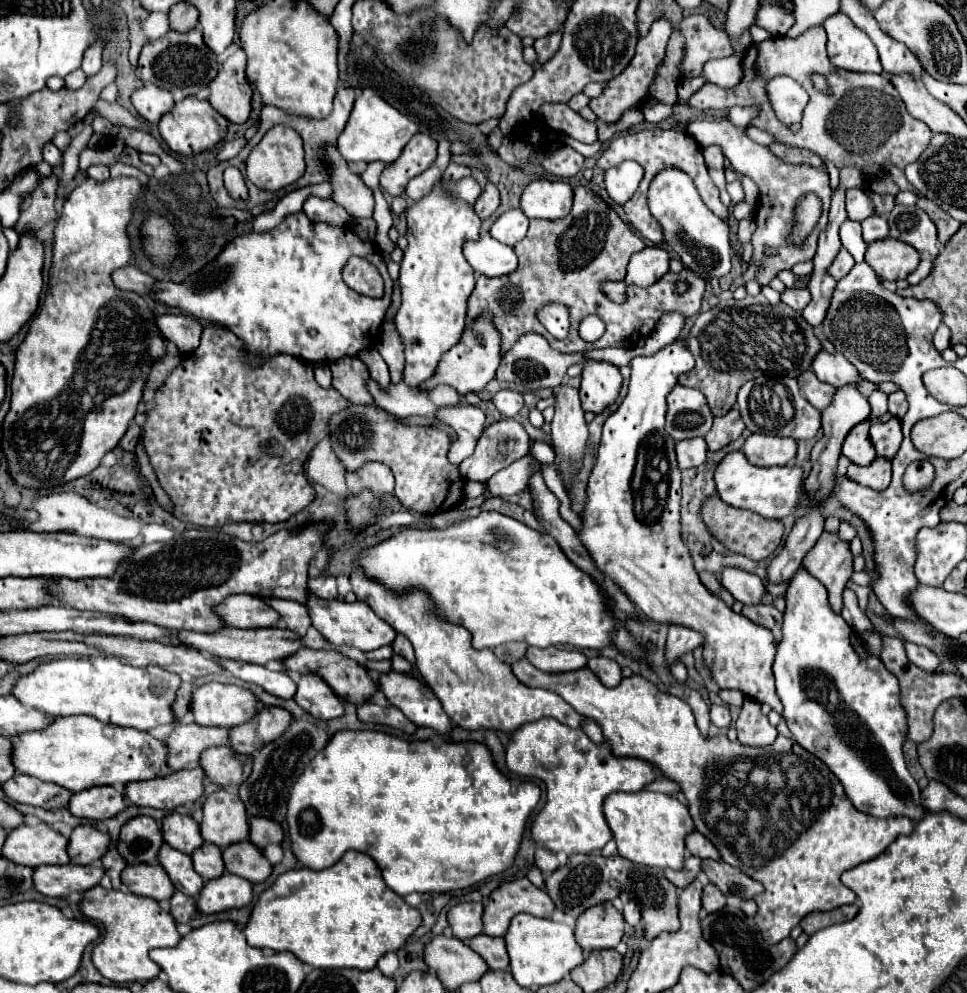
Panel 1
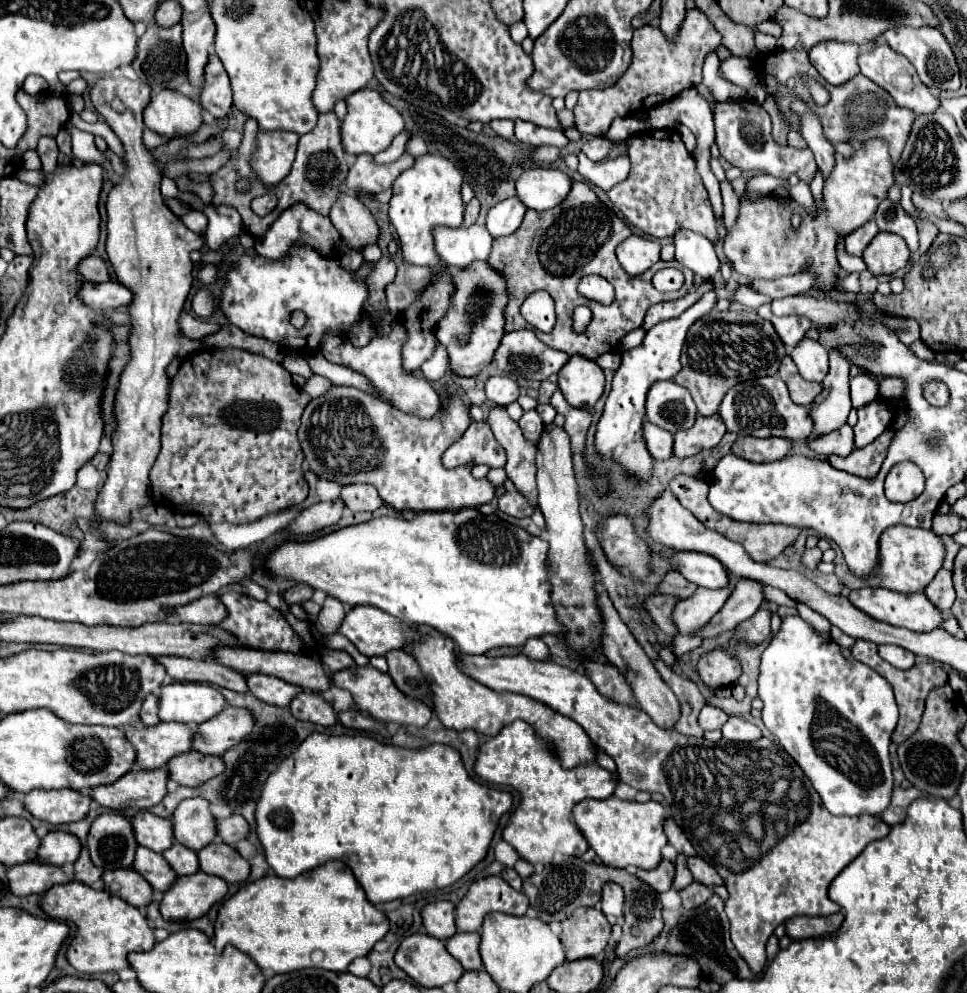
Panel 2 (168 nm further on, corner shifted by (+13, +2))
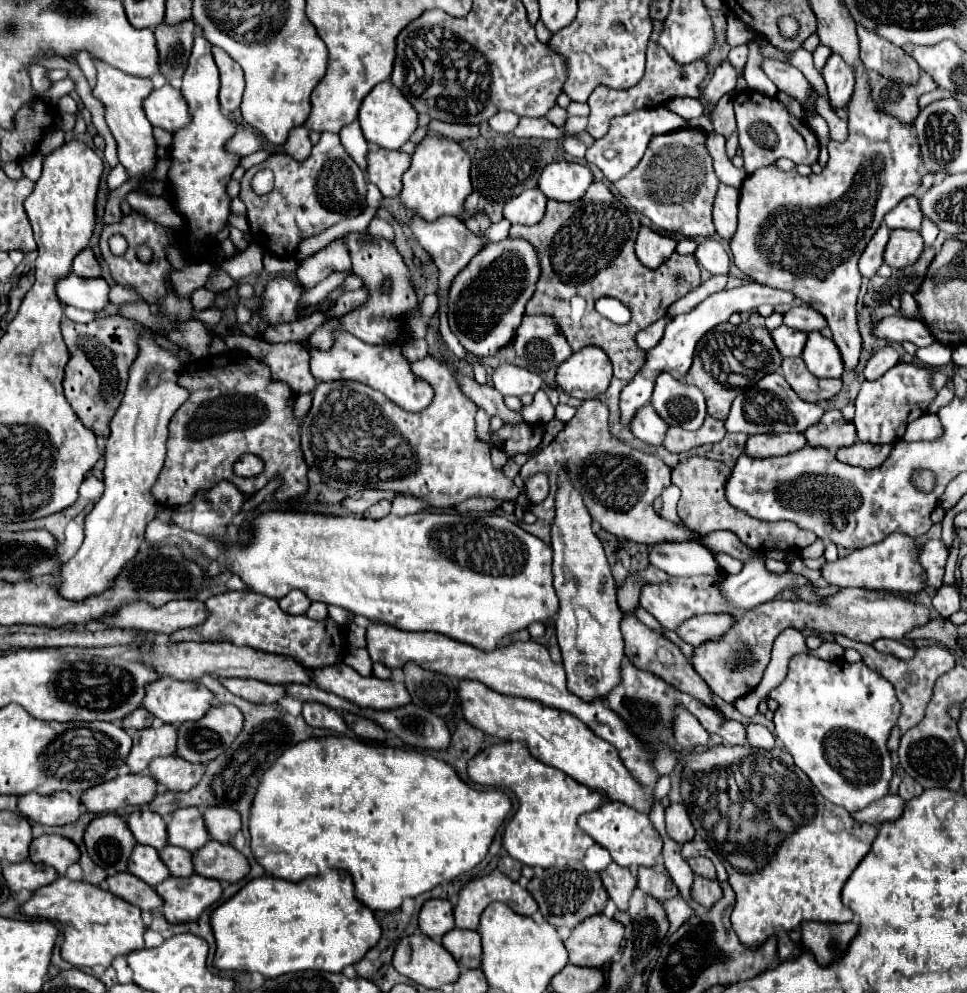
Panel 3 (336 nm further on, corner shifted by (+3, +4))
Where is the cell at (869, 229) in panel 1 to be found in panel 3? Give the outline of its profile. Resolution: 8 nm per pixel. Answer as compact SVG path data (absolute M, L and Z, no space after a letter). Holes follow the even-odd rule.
M881 224L859 258L859 272L863 276L871 278L875 274L875 270L883 264L883 250L887 246L887 240L889 240L889 228L885 224Z

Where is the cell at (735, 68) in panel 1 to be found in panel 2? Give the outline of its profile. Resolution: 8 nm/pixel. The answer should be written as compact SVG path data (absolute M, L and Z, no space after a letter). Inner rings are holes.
M729 56L727 64L721 64L721 70L723 70L723 74L727 76L729 82L741 86L745 92L759 84L759 76L757 76L753 64L749 64L747 58Z

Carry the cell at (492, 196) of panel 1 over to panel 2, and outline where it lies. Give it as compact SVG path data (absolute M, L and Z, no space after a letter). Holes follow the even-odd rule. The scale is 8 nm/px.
M473 198L473 200L471 200L467 206L465 206L463 226L471 226L471 224L475 224L477 216L479 216L479 200L477 200L477 198Z

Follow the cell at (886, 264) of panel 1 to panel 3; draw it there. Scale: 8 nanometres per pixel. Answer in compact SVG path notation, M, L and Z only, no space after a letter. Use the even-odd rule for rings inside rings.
M891 230L891 238L885 248L885 264L899 270L917 262L923 252L923 238L911 230Z

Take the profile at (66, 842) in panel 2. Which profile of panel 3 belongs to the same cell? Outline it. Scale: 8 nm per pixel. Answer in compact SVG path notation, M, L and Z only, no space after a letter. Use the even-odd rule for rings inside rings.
M43 834L43 836L35 838L31 852L29 852L31 862L49 864L61 876L65 874L67 866L73 862L79 862L79 858L81 858L79 846L73 840L69 840L65 836L57 836L57 834Z

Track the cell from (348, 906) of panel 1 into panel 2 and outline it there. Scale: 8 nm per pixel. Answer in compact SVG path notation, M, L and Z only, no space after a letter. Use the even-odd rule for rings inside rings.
M327 862L325 866L303 872L291 880L271 874L241 886L229 900L221 904L217 912L213 946L217 952L221 952L227 944L231 944L237 950L243 950L259 968L271 968L275 974L304 968L345 972L355 958L367 956L373 944L381 940L387 930L389 920L365 898L365 892L351 874L351 868L341 862Z

